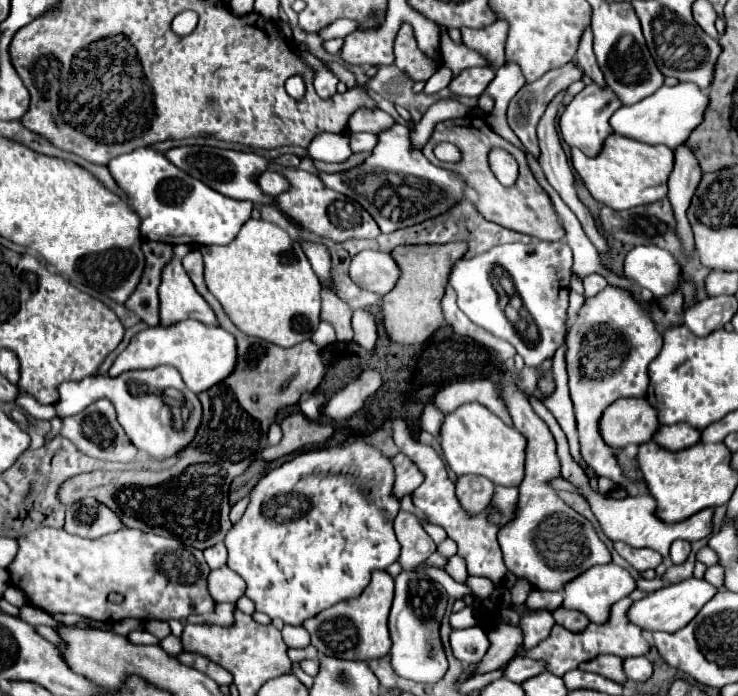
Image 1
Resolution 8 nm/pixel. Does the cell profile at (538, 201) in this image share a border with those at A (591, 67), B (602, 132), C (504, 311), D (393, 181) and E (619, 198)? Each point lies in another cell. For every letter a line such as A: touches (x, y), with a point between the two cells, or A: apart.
A: apart
B: apart
C: touches (553, 241)
D: touches (444, 167)
E: apart

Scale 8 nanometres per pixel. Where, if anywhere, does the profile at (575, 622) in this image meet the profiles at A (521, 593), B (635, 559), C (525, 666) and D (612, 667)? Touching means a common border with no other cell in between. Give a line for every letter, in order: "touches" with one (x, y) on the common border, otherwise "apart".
A: apart
B: apart
C: apart
D: apart

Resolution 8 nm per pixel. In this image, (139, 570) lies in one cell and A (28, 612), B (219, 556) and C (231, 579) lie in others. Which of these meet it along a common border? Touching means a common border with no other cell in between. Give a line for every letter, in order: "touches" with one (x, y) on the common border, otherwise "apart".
A: touches (40, 608)
B: touches (205, 560)
C: touches (207, 589)

